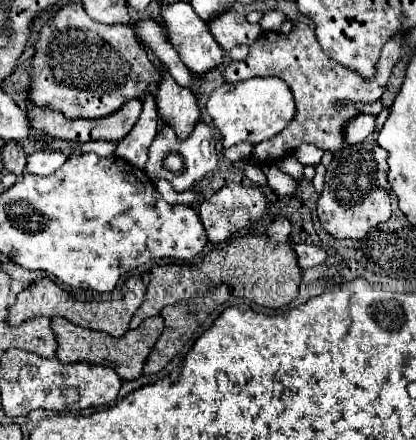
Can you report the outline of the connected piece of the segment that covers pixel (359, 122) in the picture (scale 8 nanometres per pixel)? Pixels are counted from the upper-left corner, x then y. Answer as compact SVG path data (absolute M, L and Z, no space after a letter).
M358 115L346 125L346 143L354 145L364 139L374 137L376 133L376 115Z

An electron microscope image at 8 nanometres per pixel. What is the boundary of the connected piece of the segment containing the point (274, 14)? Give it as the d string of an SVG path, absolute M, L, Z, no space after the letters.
M277 10L268 11L268 13L264 13L264 17L260 19L260 27L262 27L264 31L280 31L280 25L282 25L284 19L286 19L284 13L280 13L280 11Z

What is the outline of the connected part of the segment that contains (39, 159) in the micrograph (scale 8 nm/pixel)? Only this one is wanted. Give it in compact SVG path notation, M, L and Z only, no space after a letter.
M34 151L28 155L26 171L36 175L52 175L64 161L66 157L60 151Z

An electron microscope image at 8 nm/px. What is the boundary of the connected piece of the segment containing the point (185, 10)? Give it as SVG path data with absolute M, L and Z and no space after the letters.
M178 1L178 3L172 3L172 5L166 5L160 15L164 17L166 21L166 27L168 27L168 41L174 45L174 49L178 51L178 55L182 57L182 63L194 71L194 73L202 73L206 67L208 71L212 67L218 67L222 63L222 49L220 45L214 41L210 29L208 29L208 23L202 21L196 11L192 9L190 3L186 1Z

